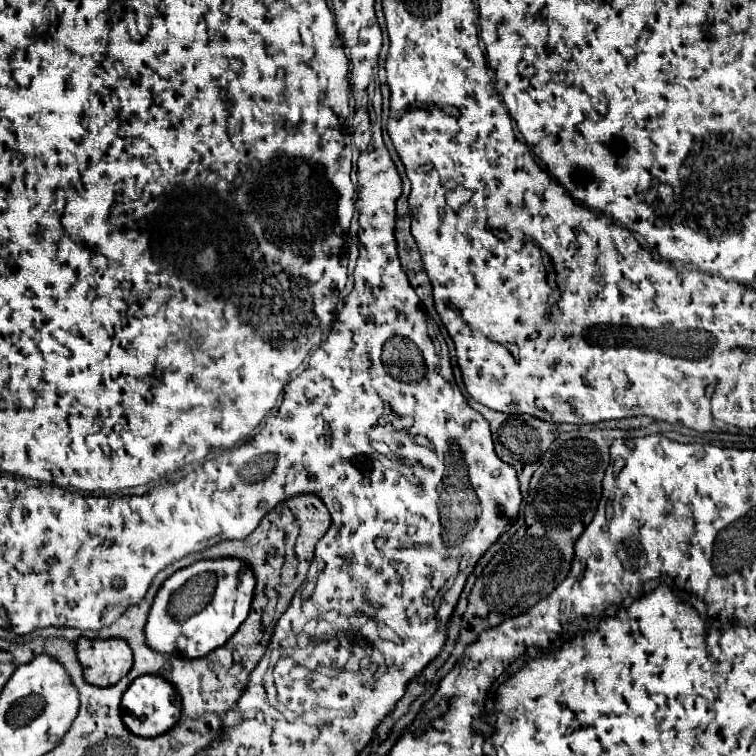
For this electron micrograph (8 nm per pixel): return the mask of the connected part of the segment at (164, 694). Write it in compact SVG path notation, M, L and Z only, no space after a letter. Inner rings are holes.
M157 675L137 677L123 693L121 719L125 727L137 737L157 737L161 733L167 733L179 721L179 715L181 715L181 699L173 689L173 685L167 683L163 677Z

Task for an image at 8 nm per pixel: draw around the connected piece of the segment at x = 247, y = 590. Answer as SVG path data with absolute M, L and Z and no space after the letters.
M207 559L207 561L197 561L185 569L179 569L169 579L165 579L165 583L161 585L161 589L153 599L145 623L145 643L149 643L149 647L153 647L157 653L163 655L177 653L185 659L205 657L217 647L225 645L227 639L231 639L233 633L239 629L239 625L247 619L253 601L253 591L255 591L255 575L249 569L249 565L243 563L241 559Z

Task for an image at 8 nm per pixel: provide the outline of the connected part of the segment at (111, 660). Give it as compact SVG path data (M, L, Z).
M85 639L75 645L83 677L89 685L109 687L125 677L133 667L133 653L121 639Z

